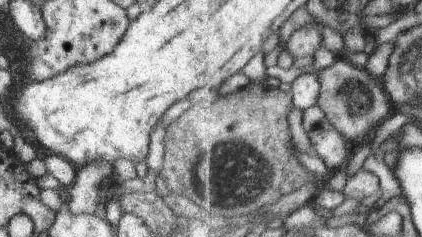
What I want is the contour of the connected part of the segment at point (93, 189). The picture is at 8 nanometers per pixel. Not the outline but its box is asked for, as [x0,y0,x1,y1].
[67,159,112,214]

